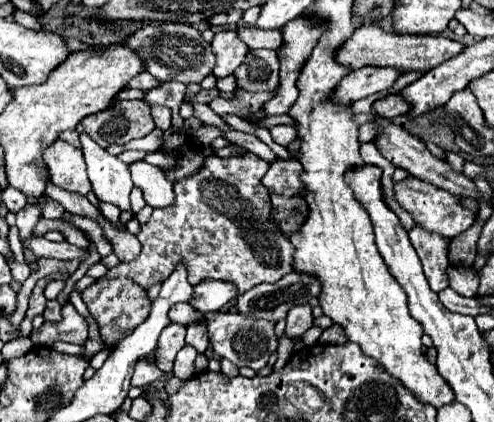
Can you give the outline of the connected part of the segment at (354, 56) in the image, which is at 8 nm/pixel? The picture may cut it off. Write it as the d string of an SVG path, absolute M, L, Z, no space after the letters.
M363 24L355 30L351 38L347 38L337 50L335 50L335 62L345 68L363 68L363 66L389 66L405 72L427 72L445 60L451 60L453 56L461 54L465 50L465 44L453 42L443 36L397 36L391 32L383 32L381 28L373 24Z

